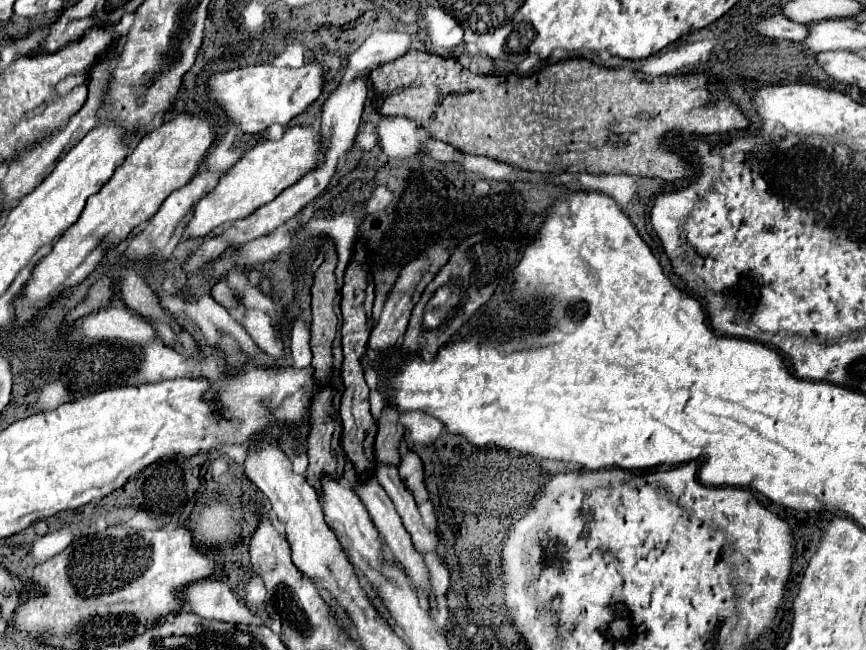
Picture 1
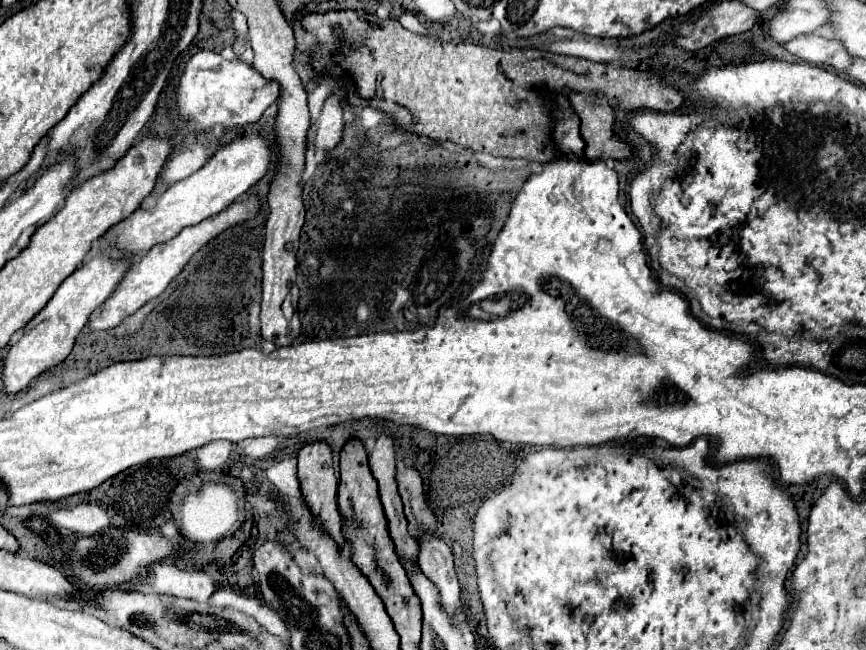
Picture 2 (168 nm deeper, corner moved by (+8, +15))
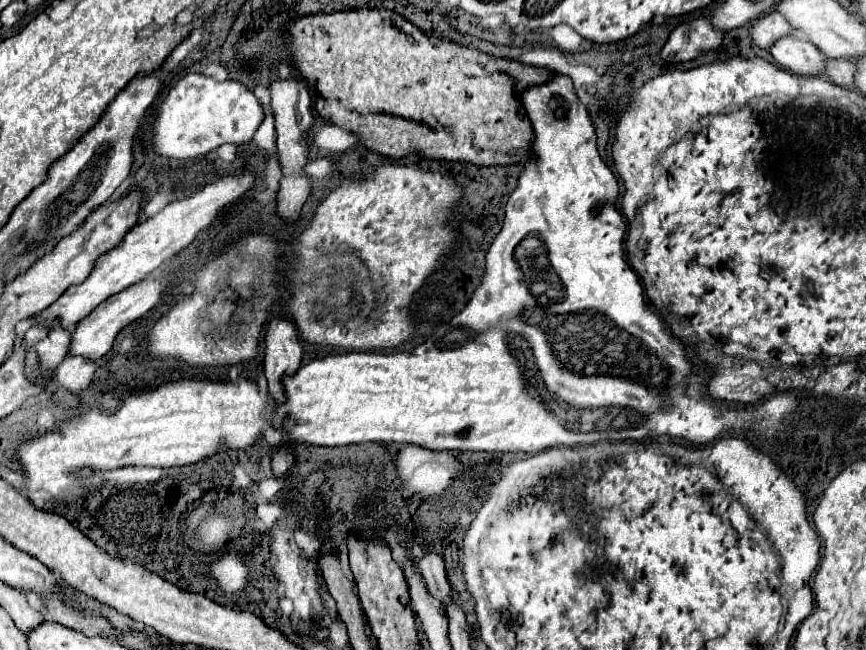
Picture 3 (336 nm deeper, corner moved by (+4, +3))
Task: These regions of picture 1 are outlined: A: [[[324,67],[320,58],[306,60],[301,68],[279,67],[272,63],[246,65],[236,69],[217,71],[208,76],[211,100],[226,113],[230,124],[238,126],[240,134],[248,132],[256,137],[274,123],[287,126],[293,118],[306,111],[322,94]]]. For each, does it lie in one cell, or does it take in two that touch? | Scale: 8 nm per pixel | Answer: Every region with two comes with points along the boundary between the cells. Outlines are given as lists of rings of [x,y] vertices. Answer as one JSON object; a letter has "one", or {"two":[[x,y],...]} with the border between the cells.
{"A":"one"}

